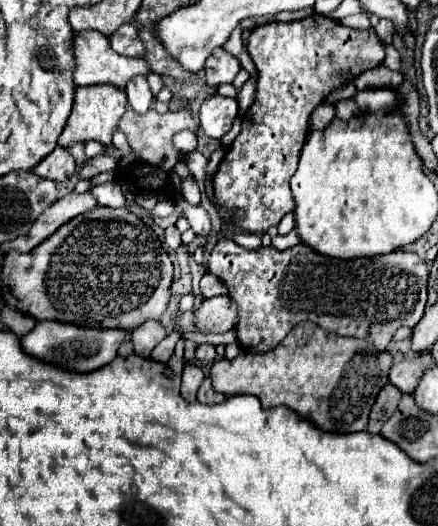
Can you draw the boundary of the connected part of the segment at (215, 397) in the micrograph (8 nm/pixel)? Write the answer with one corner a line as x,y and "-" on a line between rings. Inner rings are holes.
206,378
202,382
202,386
198,390
198,402
202,402
202,404
220,404
220,402
224,402
224,396
218,394
218,392
214,392
210,378

